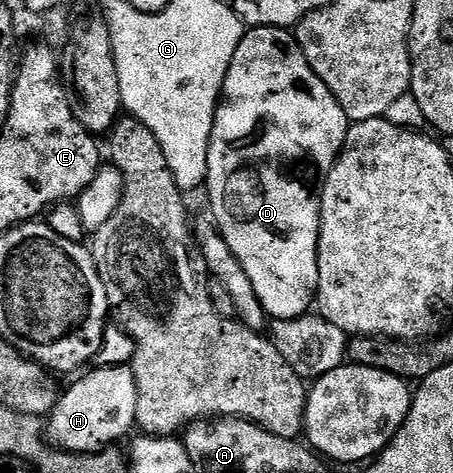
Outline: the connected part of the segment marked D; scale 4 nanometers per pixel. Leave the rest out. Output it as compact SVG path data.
M255 26L243 33L240 44L233 47L228 64L228 76L222 85L222 97L218 111L214 113L212 136L208 148L208 176L204 187L210 193L210 210L213 221L224 236L228 248L240 260L244 272L248 272L248 280L252 280L252 288L256 288L256 296L260 296L260 304L266 309L271 319L280 321L292 320L305 315L315 305L318 292L318 233L320 232L320 212L322 211L322 189L326 178L332 172L342 146L346 142L348 119L336 96L328 92L324 80L312 72L304 52L300 48L297 37L289 29L280 26Z

